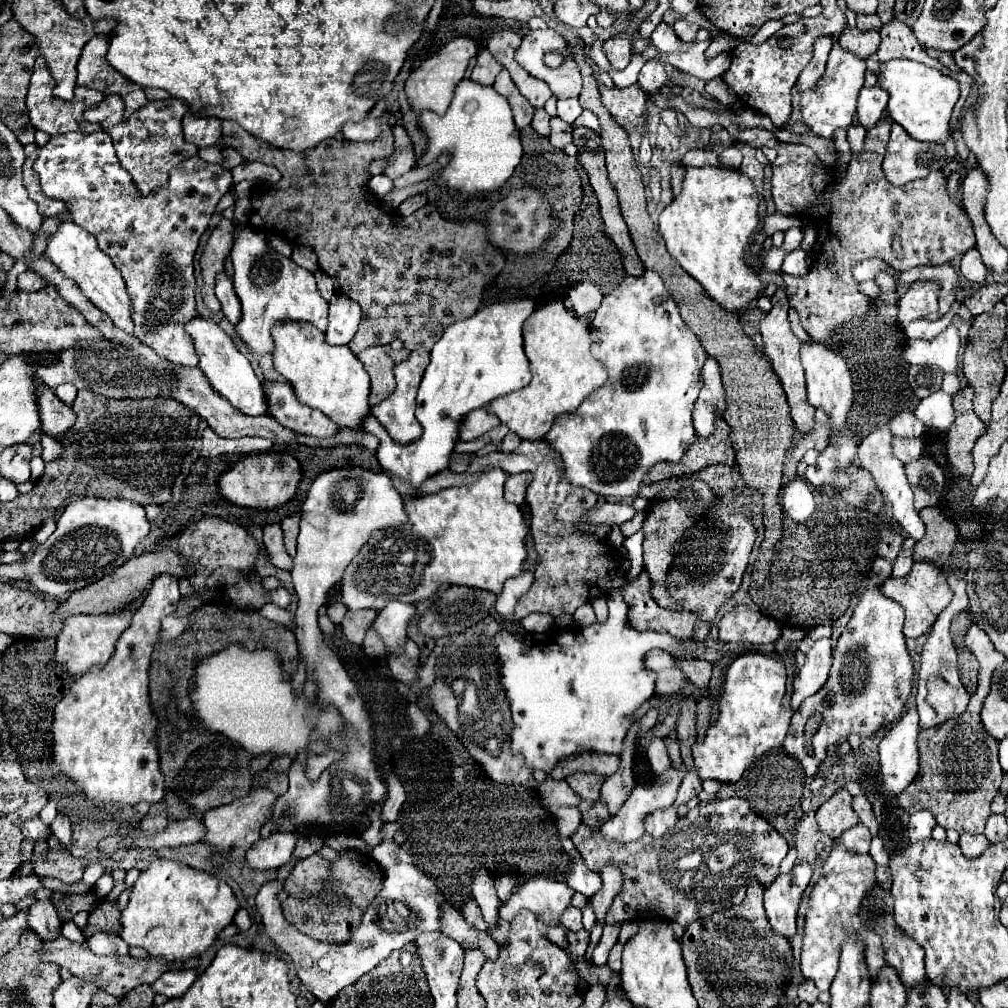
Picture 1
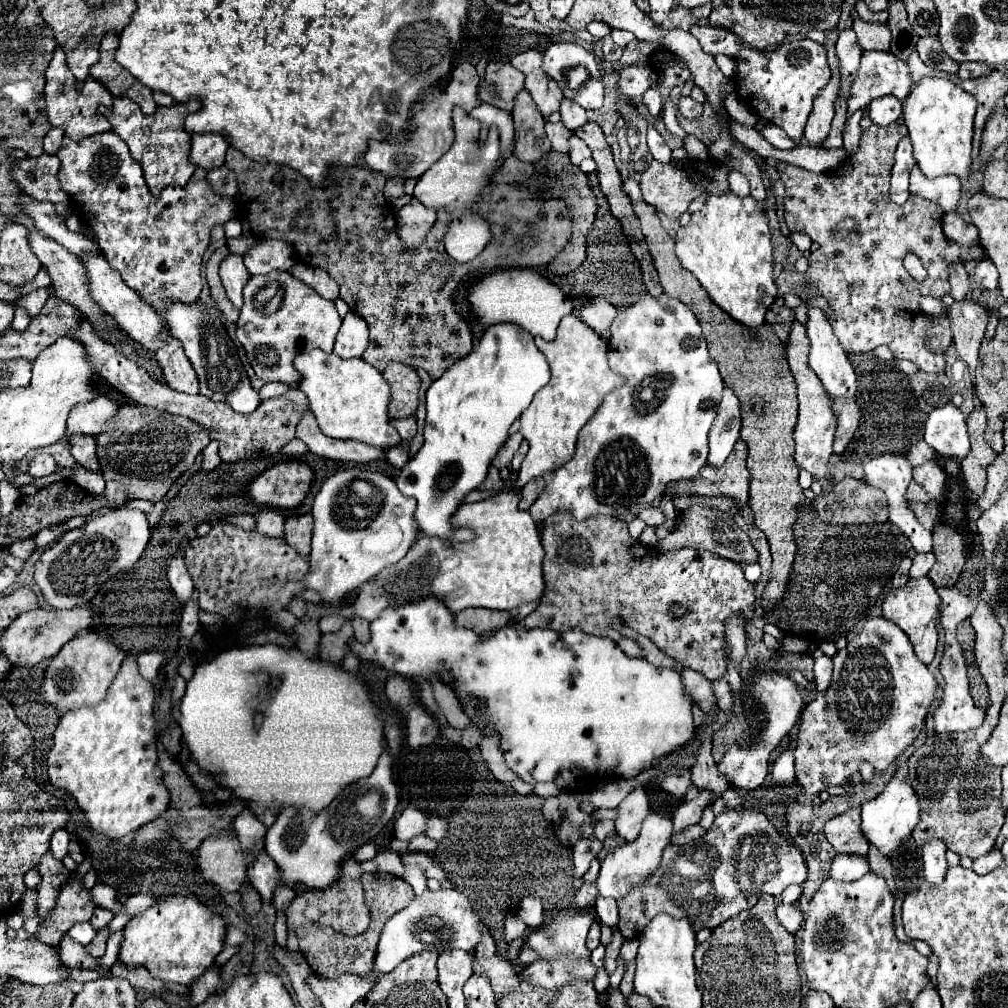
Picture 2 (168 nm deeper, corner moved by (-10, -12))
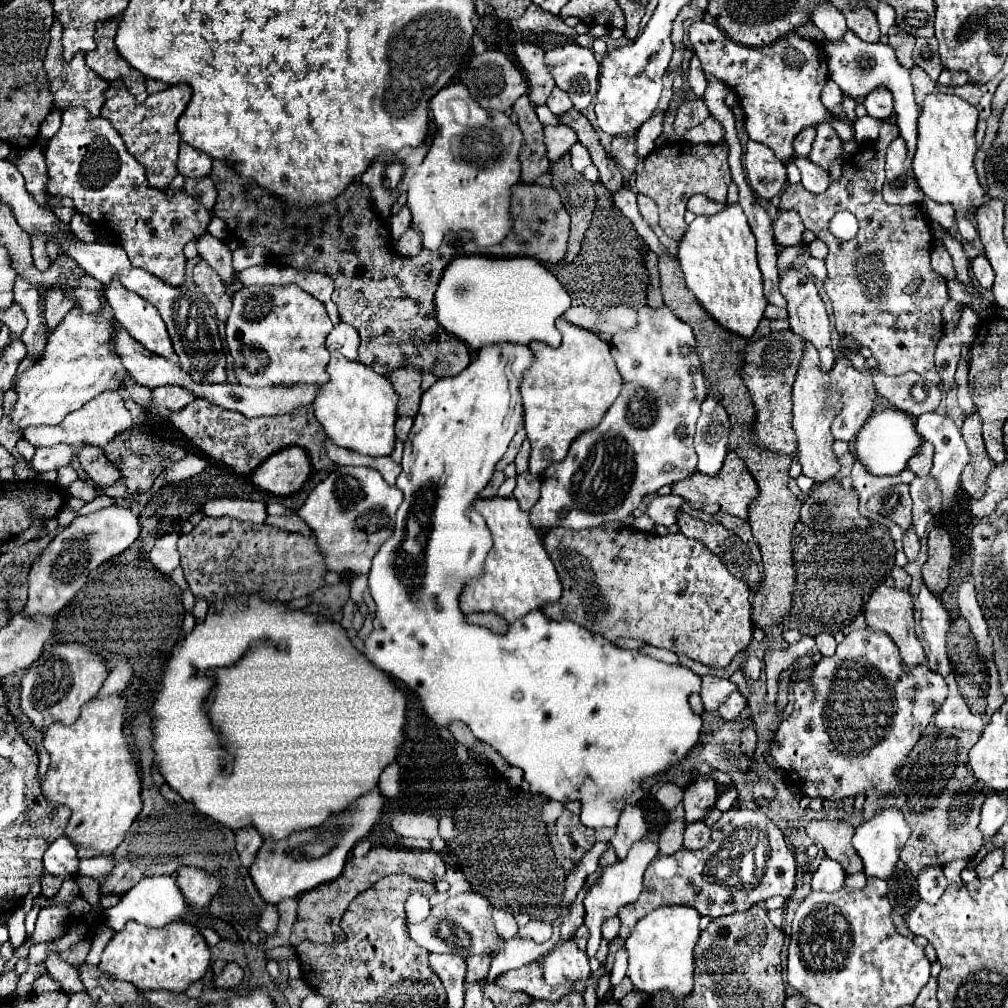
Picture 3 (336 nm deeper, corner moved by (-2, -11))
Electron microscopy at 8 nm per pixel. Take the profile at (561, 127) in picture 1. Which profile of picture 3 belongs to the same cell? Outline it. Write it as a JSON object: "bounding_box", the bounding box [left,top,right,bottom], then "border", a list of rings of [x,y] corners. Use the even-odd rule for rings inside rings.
{"bounding_box":[571,143,591,173],"border":[[[575,143],[573,149],[571,149],[571,161],[573,161],[573,169],[583,173],[583,169],[587,165],[591,165],[591,157],[587,153],[587,149],[581,145],[581,143]]]}

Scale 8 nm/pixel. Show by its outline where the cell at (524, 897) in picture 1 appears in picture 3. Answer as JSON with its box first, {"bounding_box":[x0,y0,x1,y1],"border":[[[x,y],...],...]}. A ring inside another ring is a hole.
{"bounding_box":[541,941,591,987],"border":[[[573,941],[559,943],[549,955],[541,959],[541,963],[545,971],[545,981],[551,987],[559,987],[565,981],[579,983],[591,977],[589,959],[585,951],[581,951]]]}

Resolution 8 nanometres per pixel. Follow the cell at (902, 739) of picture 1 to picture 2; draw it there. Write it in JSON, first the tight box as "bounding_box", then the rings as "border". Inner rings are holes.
{"bounding_box":[861,762,919,856],"border":[[[899,762],[893,778],[885,784],[883,792],[877,798],[863,804],[861,818],[863,818],[861,830],[863,830],[865,838],[871,844],[875,844],[881,850],[881,854],[885,854],[885,856],[889,856],[891,850],[901,844],[901,840],[911,836],[913,826],[917,824],[917,818],[919,818],[919,798],[911,786],[907,762]]]}

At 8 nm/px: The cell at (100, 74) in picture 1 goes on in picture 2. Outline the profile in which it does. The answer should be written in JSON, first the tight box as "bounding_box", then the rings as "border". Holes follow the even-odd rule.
{"bounding_box":[89,32,157,116],"border":[[[113,32],[105,34],[105,38],[101,40],[101,48],[99,48],[101,58],[89,70],[89,74],[97,82],[101,82],[111,92],[113,98],[129,98],[139,104],[145,116],[151,116],[157,110],[153,92],[147,86],[141,86],[137,80],[133,80],[133,76],[127,74],[127,70],[121,70],[121,66],[117,66],[115,62],[117,48],[119,48],[119,36]]]}

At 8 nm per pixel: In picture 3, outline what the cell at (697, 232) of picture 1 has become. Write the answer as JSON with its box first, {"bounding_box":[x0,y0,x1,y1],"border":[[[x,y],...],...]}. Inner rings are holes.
{"bounding_box":[677,205,763,337],"border":[[[727,205],[711,217],[697,217],[679,243],[677,253],[687,287],[703,309],[725,329],[739,337],[751,337],[763,319],[763,279],[755,255],[755,235],[747,225],[741,207]]]}

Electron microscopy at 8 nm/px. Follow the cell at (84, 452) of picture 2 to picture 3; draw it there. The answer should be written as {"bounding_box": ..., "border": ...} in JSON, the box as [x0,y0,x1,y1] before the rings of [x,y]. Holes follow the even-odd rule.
{"bounding_box":[79,445,121,489],"border":[[[85,445],[79,451],[79,463],[85,469],[85,473],[97,483],[97,487],[107,489],[111,485],[115,485],[121,479],[121,471],[105,457],[101,447],[91,447]]]}

